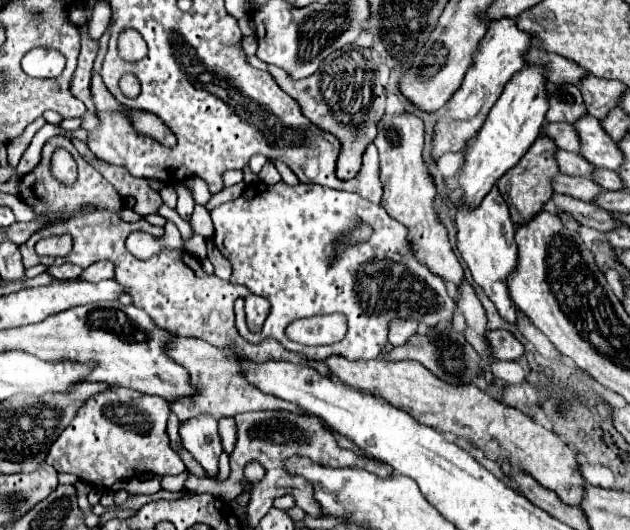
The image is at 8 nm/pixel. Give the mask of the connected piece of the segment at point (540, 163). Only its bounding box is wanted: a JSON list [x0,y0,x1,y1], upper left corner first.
[498,136,558,224]

